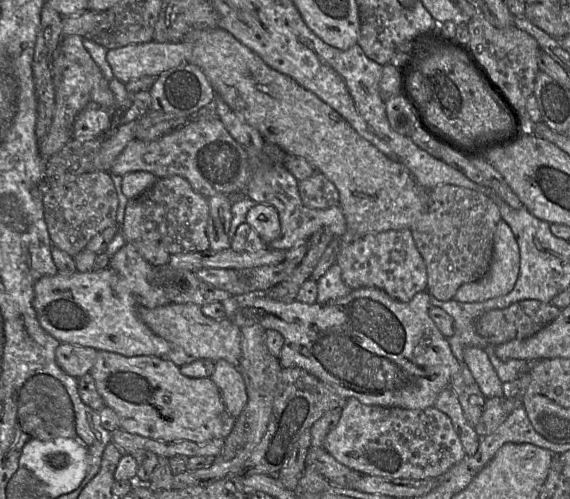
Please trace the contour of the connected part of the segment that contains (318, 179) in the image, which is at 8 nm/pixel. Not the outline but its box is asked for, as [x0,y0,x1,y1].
[296,172,339,209]

